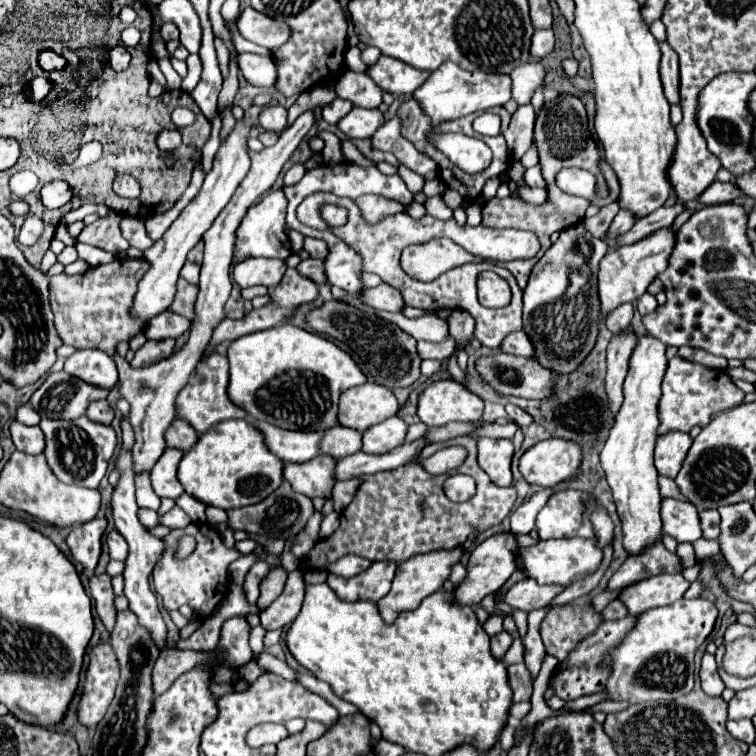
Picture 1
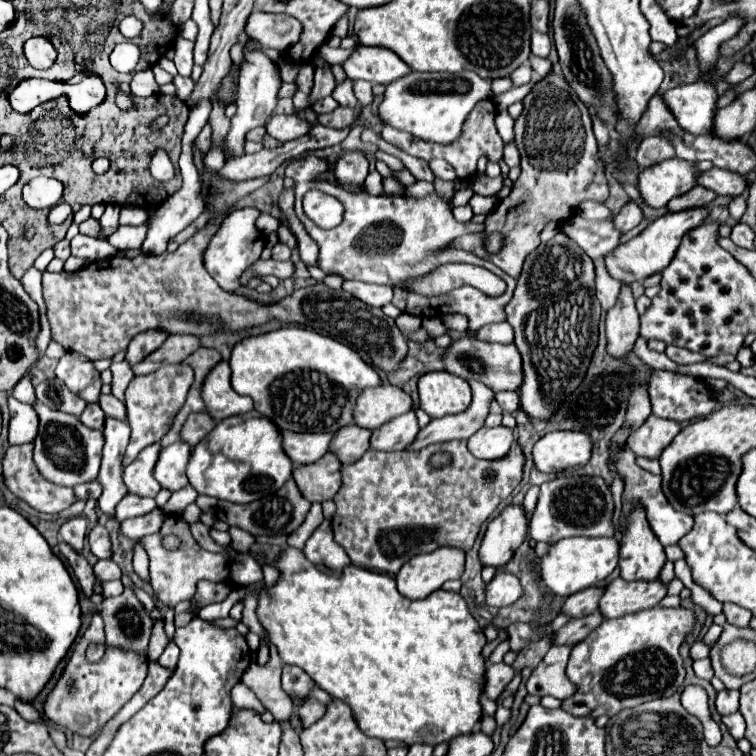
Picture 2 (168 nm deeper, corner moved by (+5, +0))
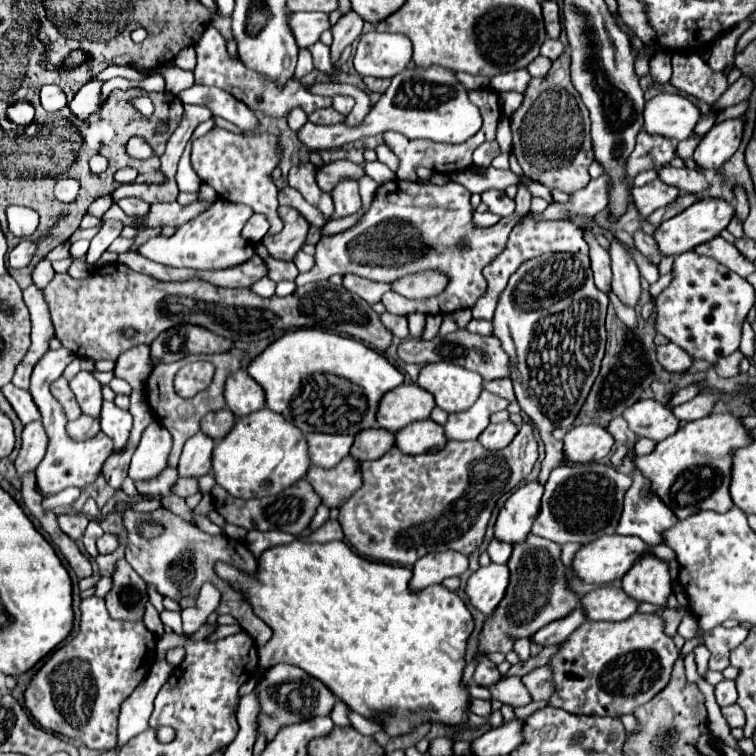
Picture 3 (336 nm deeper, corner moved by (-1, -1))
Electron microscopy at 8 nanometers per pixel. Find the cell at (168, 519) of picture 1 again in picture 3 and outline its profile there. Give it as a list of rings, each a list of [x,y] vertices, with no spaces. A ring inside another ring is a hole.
[[[106,533],[106,535],[102,535],[102,537],[96,541],[96,547],[98,547],[98,553],[100,553],[100,555],[112,553],[112,551],[118,547],[118,537],[112,535],[112,533]]]

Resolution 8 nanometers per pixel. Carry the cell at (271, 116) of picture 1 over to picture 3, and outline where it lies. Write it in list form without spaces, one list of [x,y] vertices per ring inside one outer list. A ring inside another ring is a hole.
[[[430,67],[430,69],[414,69],[414,71],[402,71],[392,79],[392,85],[386,89],[386,93],[380,97],[380,101],[372,107],[372,111],[364,117],[364,121],[356,127],[350,127],[346,123],[336,125],[314,125],[306,123],[298,137],[304,145],[308,145],[314,151],[322,149],[336,149],[346,143],[372,137],[384,131],[398,131],[410,139],[432,139],[440,143],[462,143],[468,137],[476,135],[482,127],[480,111],[474,103],[468,99],[468,91],[460,81],[454,77],[454,71],[442,69],[442,67]]]

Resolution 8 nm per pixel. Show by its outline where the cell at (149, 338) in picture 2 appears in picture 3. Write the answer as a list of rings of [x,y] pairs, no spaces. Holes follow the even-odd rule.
[[[136,345],[122,353],[114,365],[114,377],[120,377],[132,385],[132,389],[142,389],[146,385],[146,377],[150,377],[150,369],[154,369],[150,361],[150,347]]]

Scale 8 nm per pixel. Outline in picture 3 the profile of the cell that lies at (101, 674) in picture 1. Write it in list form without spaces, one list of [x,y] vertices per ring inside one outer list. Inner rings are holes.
[[[90,597],[80,603],[80,631],[76,637],[68,637],[58,649],[54,649],[36,671],[24,691],[24,703],[30,715],[46,729],[64,735],[72,741],[80,741],[88,749],[110,751],[118,741],[118,713],[122,701],[144,681],[154,661],[156,635],[146,629],[142,621],[118,621],[106,611],[104,599]]]

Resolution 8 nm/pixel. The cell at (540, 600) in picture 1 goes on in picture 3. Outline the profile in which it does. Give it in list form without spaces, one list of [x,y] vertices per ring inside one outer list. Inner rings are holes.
[[[490,563],[488,567],[480,567],[478,571],[474,571],[464,587],[464,593],[468,595],[472,607],[476,607],[484,615],[490,615],[506,593],[508,577],[510,575],[506,565],[496,563]]]

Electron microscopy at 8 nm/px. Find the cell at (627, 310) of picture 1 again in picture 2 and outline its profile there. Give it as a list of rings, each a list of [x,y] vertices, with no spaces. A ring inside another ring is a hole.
[[[598,260],[596,262],[596,296],[602,304],[602,310],[608,312],[610,308],[616,306],[618,296],[620,296],[620,282],[612,280],[604,268],[604,262]]]

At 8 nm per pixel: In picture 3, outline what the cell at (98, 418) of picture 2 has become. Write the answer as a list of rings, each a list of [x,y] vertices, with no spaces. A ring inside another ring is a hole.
[[[80,415],[76,421],[68,421],[66,431],[74,441],[84,441],[84,439],[94,437],[100,431],[100,425],[98,425],[98,419]]]

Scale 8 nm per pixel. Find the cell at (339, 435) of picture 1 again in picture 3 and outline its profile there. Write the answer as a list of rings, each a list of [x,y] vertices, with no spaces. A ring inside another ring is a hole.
[[[374,427],[374,429],[362,429],[354,441],[354,449],[350,449],[350,455],[358,461],[370,461],[382,457],[388,449],[394,445],[394,433]]]

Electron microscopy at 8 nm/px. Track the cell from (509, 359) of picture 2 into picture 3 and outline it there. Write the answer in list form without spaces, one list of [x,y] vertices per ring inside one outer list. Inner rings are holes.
[[[458,329],[458,331],[448,333],[444,337],[436,335],[432,341],[404,339],[398,345],[398,357],[404,363],[418,363],[418,365],[448,361],[448,363],[460,365],[464,369],[476,371],[478,375],[482,375],[484,381],[492,381],[492,379],[498,379],[498,377],[508,377],[508,357],[506,357],[506,351],[502,351],[502,345],[500,345],[498,337],[494,337],[494,335],[482,337],[482,335],[468,333],[466,329]]]

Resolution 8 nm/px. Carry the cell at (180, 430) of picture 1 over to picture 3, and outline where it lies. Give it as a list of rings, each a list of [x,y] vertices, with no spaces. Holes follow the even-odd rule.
[[[222,409],[222,411],[214,411],[214,413],[208,413],[204,419],[202,419],[202,431],[212,437],[214,441],[220,441],[228,435],[228,431],[234,427],[234,413],[230,409]]]

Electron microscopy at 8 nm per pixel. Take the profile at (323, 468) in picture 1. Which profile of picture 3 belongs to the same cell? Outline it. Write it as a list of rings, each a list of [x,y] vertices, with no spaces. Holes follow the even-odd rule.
[[[344,457],[342,463],[332,469],[312,465],[306,479],[314,485],[314,491],[330,509],[344,505],[352,497],[352,493],[362,487],[360,463],[354,457]]]

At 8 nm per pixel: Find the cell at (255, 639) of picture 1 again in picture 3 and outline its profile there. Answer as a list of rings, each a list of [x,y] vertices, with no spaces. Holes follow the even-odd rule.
[[[218,625],[216,631],[206,637],[206,641],[216,641],[216,639],[222,639],[222,637],[232,635],[232,633],[236,633],[236,631],[240,631],[240,625]]]

